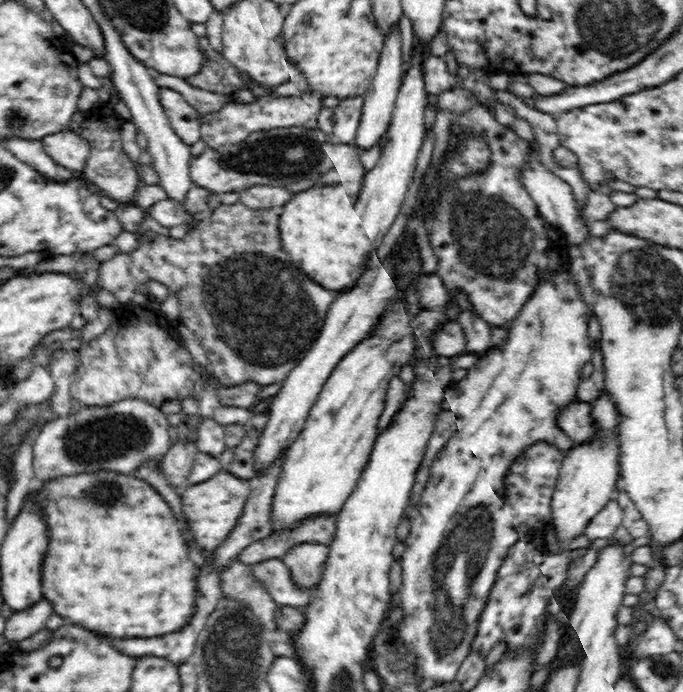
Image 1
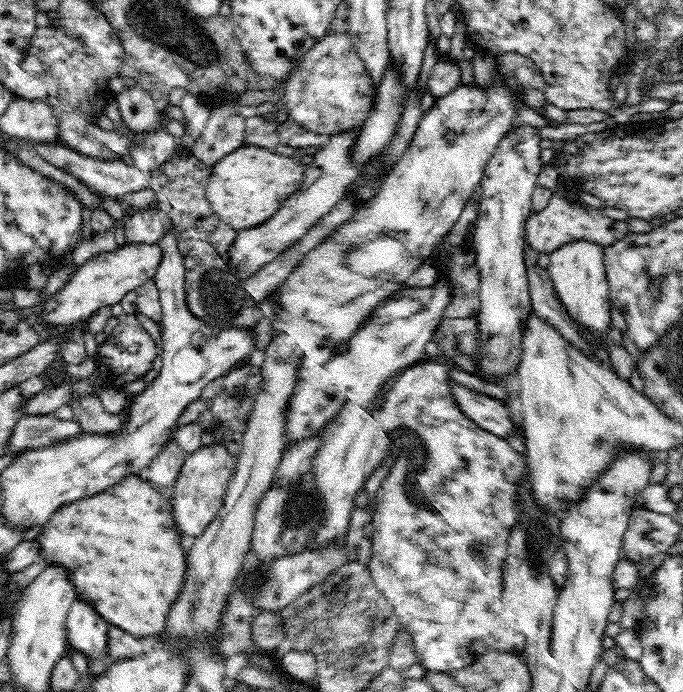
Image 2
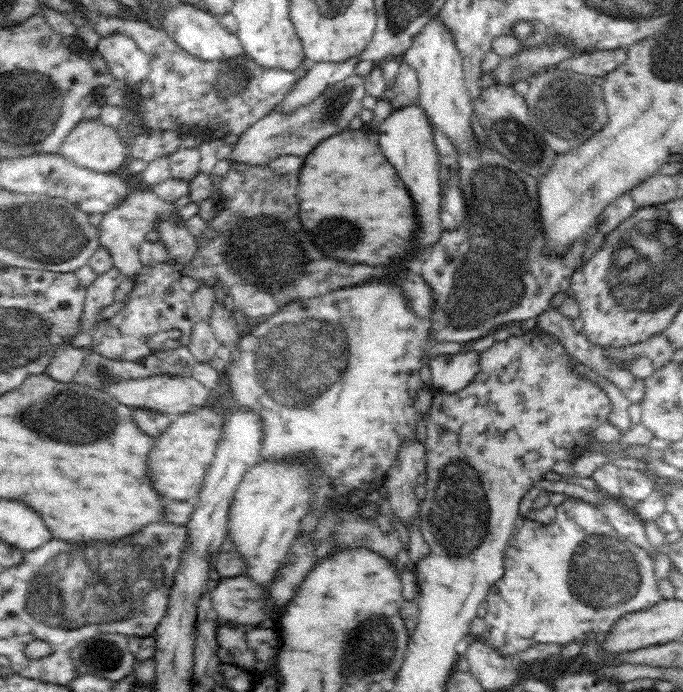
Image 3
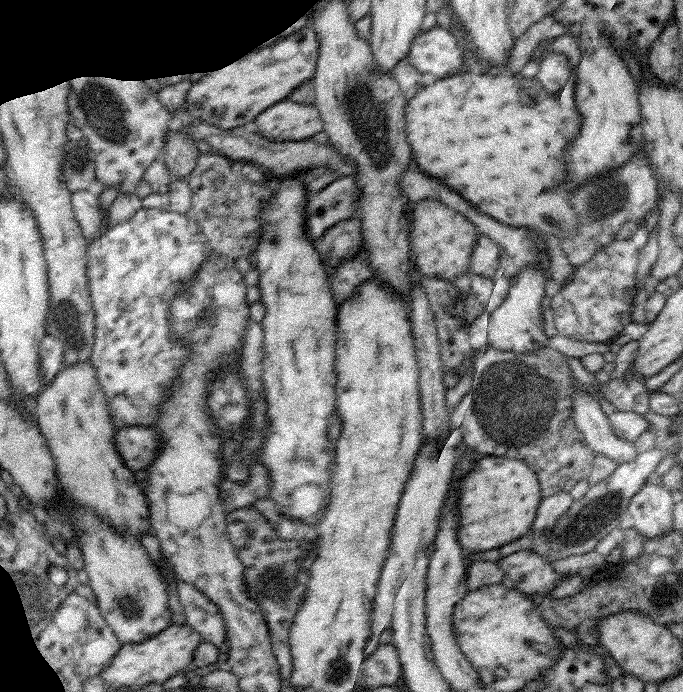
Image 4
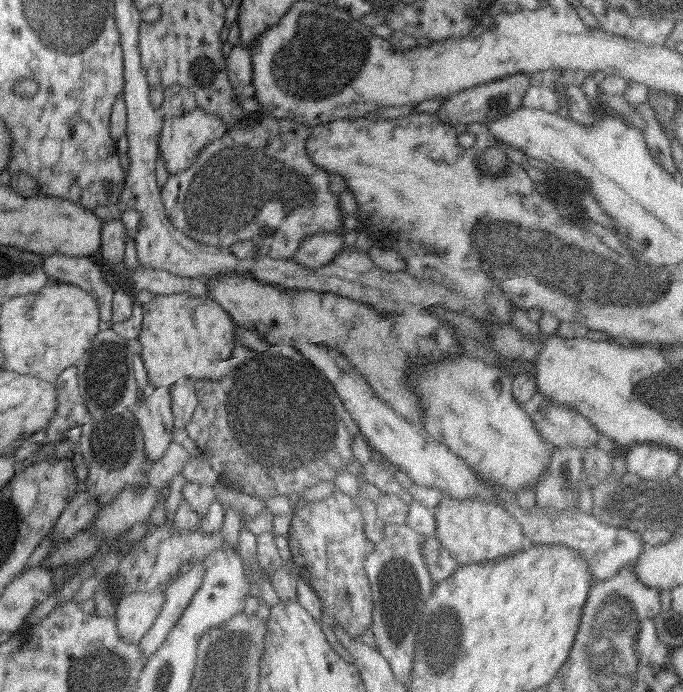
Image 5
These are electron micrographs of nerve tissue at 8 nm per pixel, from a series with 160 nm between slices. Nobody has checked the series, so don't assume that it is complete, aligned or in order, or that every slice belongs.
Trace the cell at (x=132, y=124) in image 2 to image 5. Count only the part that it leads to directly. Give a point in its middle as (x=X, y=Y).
(x=73, y=521)

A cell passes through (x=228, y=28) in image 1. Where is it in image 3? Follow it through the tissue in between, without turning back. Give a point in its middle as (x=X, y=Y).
(x=264, y=24)

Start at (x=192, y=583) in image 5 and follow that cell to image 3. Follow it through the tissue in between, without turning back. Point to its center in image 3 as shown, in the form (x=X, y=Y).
(x=123, y=230)

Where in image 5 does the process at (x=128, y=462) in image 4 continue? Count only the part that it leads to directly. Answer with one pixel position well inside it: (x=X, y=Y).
(x=487, y=102)

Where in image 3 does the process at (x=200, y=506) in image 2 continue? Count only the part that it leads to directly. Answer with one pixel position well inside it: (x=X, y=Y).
(x=181, y=458)

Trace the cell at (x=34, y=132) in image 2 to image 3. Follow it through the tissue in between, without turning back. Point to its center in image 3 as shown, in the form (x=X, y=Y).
(x=89, y=143)

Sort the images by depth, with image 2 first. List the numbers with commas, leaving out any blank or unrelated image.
2, 4, 1, 5, 3

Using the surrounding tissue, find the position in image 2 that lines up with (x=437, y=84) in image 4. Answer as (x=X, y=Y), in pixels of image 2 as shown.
(x=110, y=625)

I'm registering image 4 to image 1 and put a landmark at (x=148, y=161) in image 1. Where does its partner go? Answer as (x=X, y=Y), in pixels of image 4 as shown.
(x=661, y=461)

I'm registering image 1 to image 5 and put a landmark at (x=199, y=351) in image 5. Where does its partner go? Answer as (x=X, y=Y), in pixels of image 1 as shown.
(x=331, y=271)

